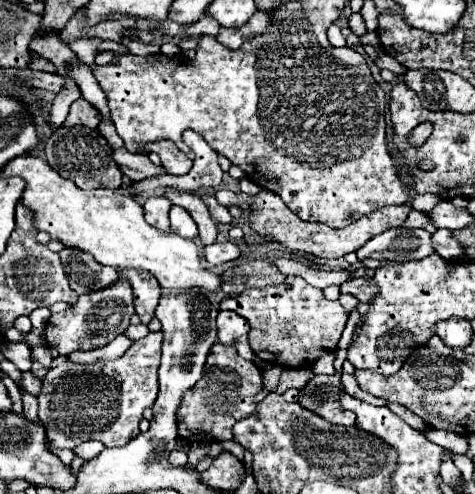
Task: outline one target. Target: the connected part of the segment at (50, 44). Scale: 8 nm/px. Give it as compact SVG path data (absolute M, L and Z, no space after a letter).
M51 32L51 34L41 34L41 36L35 36L29 44L29 50L37 52L39 56L47 58L61 76L67 74L67 66L73 64L77 60L77 56L73 54L73 50L69 46L65 46L59 38L59 34Z

